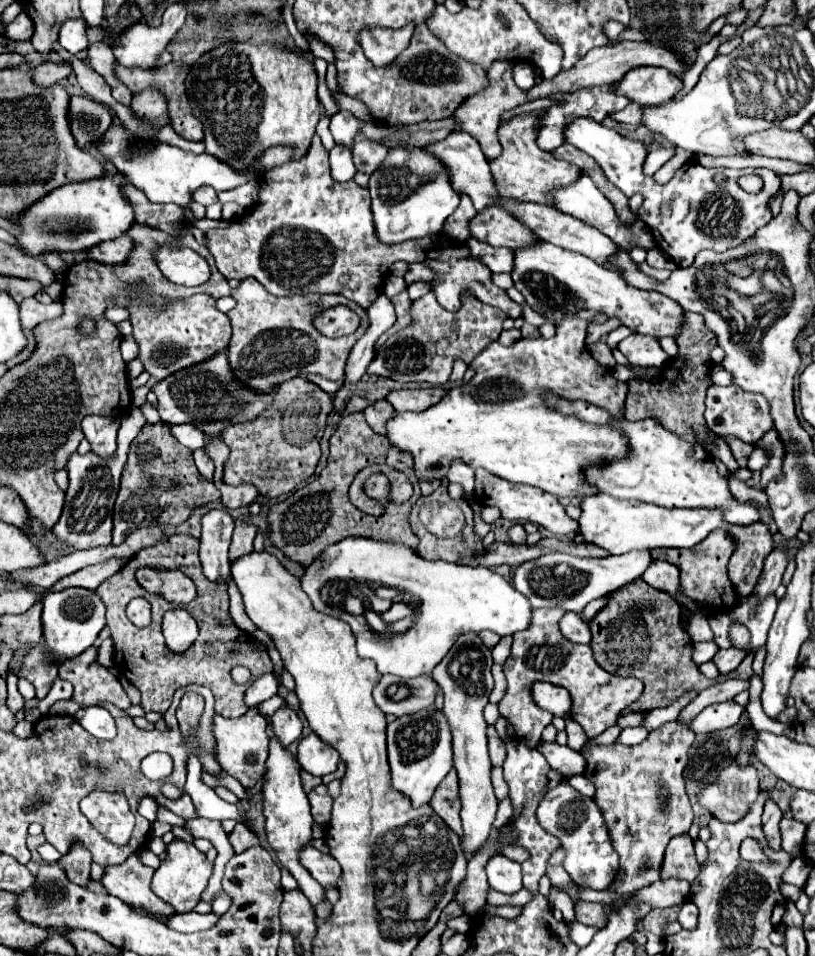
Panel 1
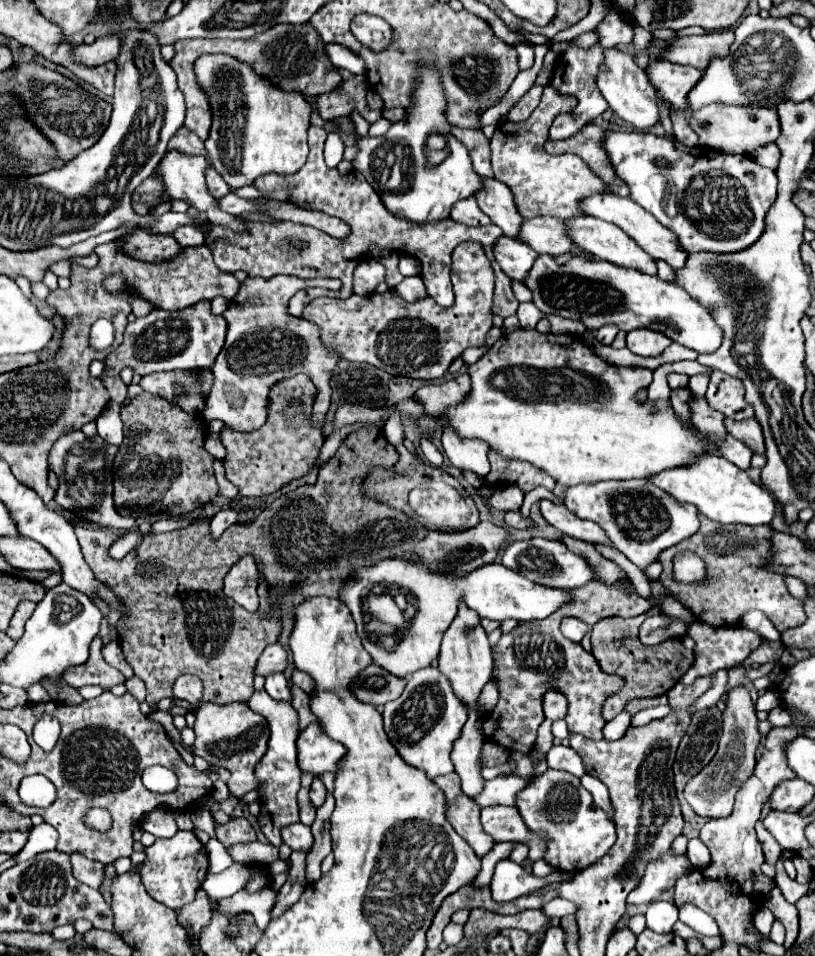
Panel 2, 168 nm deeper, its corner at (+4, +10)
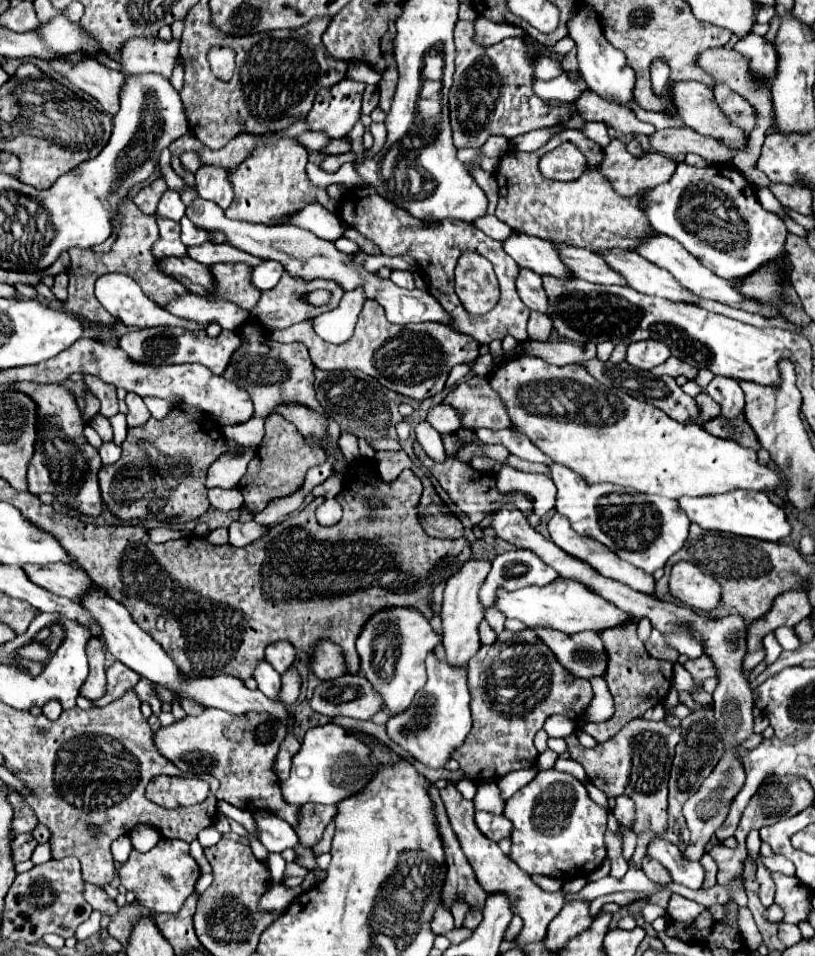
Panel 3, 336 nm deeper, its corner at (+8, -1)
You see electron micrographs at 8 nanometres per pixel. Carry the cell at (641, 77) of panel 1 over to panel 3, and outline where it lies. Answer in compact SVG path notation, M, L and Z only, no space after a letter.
M678 81L672 87L668 87L668 91L670 91L672 99L674 99L678 117L688 127L692 127L696 133L726 141L728 147L732 147L734 151L742 151L742 149L748 147L748 135L744 135L744 131L740 131L740 127L736 127L734 123L728 123L728 117L720 111L710 87L706 87L704 83L698 83L698 81Z

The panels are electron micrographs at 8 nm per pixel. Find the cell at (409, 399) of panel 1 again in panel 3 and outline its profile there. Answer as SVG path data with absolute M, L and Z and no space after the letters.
M476 375L464 383L460 383L444 403L454 405L462 413L462 421L466 429L508 429L512 427L512 419L502 403L502 399L488 387L488 379Z

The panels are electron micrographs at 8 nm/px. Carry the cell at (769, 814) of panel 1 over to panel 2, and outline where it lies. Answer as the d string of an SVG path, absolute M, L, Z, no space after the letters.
M760 820L756 822L756 834L758 834L758 840L762 844L762 850L764 850L764 856L766 856L766 862L768 864L776 864L776 860L780 858L780 844L776 842L776 838L764 828L764 824L760 824Z

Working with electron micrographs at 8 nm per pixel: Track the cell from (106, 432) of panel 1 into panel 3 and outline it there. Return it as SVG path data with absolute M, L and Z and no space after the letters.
M110 441L110 443L104 443L104 445L100 447L100 459L102 459L104 465L116 463L116 461L120 459L120 453L122 453L122 449L120 449L118 445L114 445L112 441Z

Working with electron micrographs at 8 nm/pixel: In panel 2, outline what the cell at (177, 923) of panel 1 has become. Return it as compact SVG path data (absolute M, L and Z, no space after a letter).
M266 888L256 894L248 894L244 890L240 890L234 896L220 900L216 906L216 912L228 914L228 916L234 912L240 912L240 910L250 912L256 920L256 926L266 932L268 920L270 920L270 908L274 906L274 900L276 900L276 890L272 890L272 888Z

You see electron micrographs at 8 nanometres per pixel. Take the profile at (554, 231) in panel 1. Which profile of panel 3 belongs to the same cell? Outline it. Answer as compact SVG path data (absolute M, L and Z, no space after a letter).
M606 251L602 257L608 261L608 265L626 277L628 285L644 295L656 295L670 301L680 303L698 303L698 297L682 287L668 271L662 267L650 263L642 255L634 251Z

